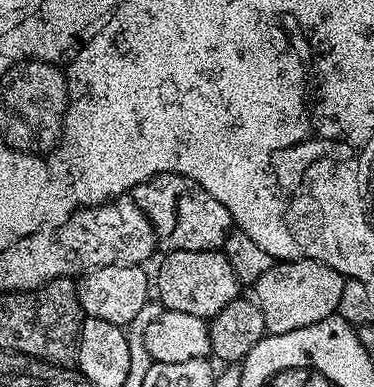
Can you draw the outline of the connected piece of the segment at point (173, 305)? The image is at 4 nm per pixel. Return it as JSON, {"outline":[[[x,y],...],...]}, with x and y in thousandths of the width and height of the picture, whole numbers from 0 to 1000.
{"outline":[[[460,646],[430,659],[433,680],[422,687],[422,711],[406,718],[417,770],[441,798],[471,806],[503,806],[503,817],[575,822],[610,783],[639,767],[642,721],[620,703],[602,656],[580,646]]]}

